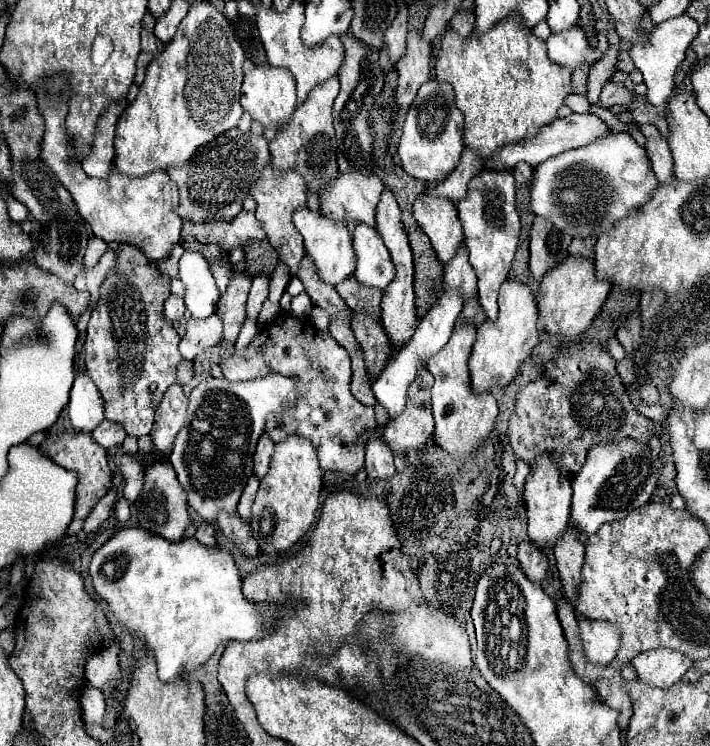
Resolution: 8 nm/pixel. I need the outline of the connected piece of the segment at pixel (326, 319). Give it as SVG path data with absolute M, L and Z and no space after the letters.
M314 306L312 308L310 318L312 318L312 322L314 322L316 328L328 328L328 324L330 324L330 316L320 306Z

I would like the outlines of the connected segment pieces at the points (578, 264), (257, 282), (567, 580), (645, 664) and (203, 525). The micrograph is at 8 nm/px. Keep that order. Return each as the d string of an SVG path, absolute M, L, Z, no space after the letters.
M568 256L564 262L548 270L540 282L538 292L538 310L544 324L544 330L552 336L560 336L562 340L570 342L576 340L580 334L586 332L594 316L598 314L600 306L604 304L608 292L610 292L608 280L596 278L596 264L590 258L582 256Z
M256 274L254 280L252 280L248 304L246 304L248 318L256 318L258 316L264 300L268 298L268 292L270 292L270 278L266 274Z
M572 524L564 530L564 534L554 544L554 556L558 574L564 586L564 594L570 602L576 598L576 590L580 584L580 570L584 562L584 550L586 550L586 534L578 528L572 528Z
M656 648L638 654L632 660L632 666L636 668L642 682L658 688L668 688L676 684L694 666L694 662L676 650Z
M200 522L198 530L196 530L196 538L202 542L202 544L210 544L214 546L216 540L214 540L214 532L216 532L216 526L212 522Z

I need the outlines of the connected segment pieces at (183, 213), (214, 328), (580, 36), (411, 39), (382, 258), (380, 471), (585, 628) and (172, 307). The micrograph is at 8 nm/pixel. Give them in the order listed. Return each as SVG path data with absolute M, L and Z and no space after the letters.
M232 128L200 146L200 150L186 164L166 170L180 190L180 218L190 222L228 222L236 218L242 210L242 200L248 196L248 190L260 178L262 168L268 162L268 140L252 132L242 132L240 128Z
M216 314L206 320L190 318L186 324L186 334L180 340L180 354L184 360L192 360L204 348L214 346L222 338L222 322Z
M572 26L568 30L562 30L560 34L550 34L546 40L548 46L548 58L554 64L568 66L574 70L582 64L592 64L600 60L609 48L608 35L606 32L597 33L598 45L590 48L584 38L584 30L580 26Z
M408 32L408 48L404 58L396 64L398 70L398 88L396 102L398 106L408 108L418 92L418 88L430 80L430 58L432 44L418 32Z
M360 222L354 228L354 250L356 250L354 276L358 278L358 282L384 290L394 278L394 264L390 260L382 236L374 228Z
M372 438L366 444L366 472L370 480L394 474L394 452L386 440Z
M580 620L580 638L584 654L592 664L608 666L620 650L620 630L606 620Z
M172 294L172 296L164 302L164 316L166 316L172 324L178 324L178 320L184 316L184 312L186 312L184 298Z

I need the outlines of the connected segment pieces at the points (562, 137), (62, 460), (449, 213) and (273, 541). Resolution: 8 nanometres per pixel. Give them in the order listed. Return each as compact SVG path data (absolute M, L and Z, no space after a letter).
M570 114L568 118L554 120L552 124L542 126L534 138L520 140L520 142L512 142L512 144L502 146L502 148L492 156L488 170L496 170L496 172L510 170L510 168L514 168L518 162L528 162L530 166L538 166L538 164L542 164L544 160L548 160L548 158L552 158L552 156L556 156L556 154L560 154L560 152L564 152L564 150L580 148L580 146L586 146L586 144L592 142L592 140L604 138L604 136L606 136L606 130L610 130L610 128L612 128L612 126L608 126L602 118L598 118L598 116L594 116L594 114Z
M62 432L62 434L48 434L42 444L40 452L48 456L52 462L66 470L74 470L78 474L78 486L76 486L76 506L74 506L74 518L66 530L66 536L74 536L82 530L84 520L94 510L98 500L110 490L112 486L112 472L108 468L106 450L92 438L92 434L86 432Z
M424 192L416 198L412 210L420 228L430 238L438 254L438 260L446 264L454 256L464 238L454 202Z
M290 436L276 444L270 470L262 478L254 506L252 506L252 536L262 552L274 556L292 548L312 526L322 488L322 470L318 466L316 450L306 438Z

